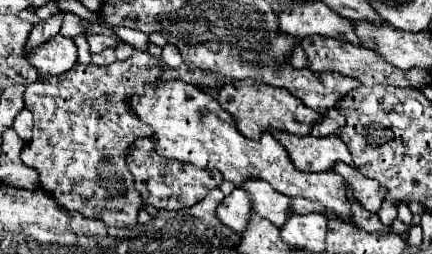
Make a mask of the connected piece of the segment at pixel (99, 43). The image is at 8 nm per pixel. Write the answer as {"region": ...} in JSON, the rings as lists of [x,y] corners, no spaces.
{"region":[[[84,34],[86,36],[86,40],[88,40],[88,44],[90,44],[90,52],[94,54],[94,52],[102,52],[104,48],[108,48],[108,46],[116,46],[116,42],[110,38],[110,36],[104,36],[104,34]]]}

